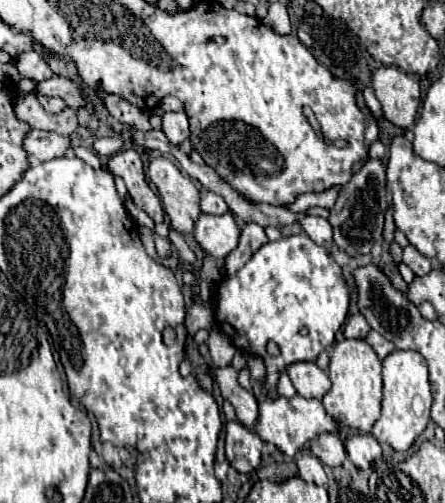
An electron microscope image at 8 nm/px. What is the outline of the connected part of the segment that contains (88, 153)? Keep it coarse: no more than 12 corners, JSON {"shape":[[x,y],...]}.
{"shape":[[76,147],[75,156],[95,169],[100,160],[91,148]]}

